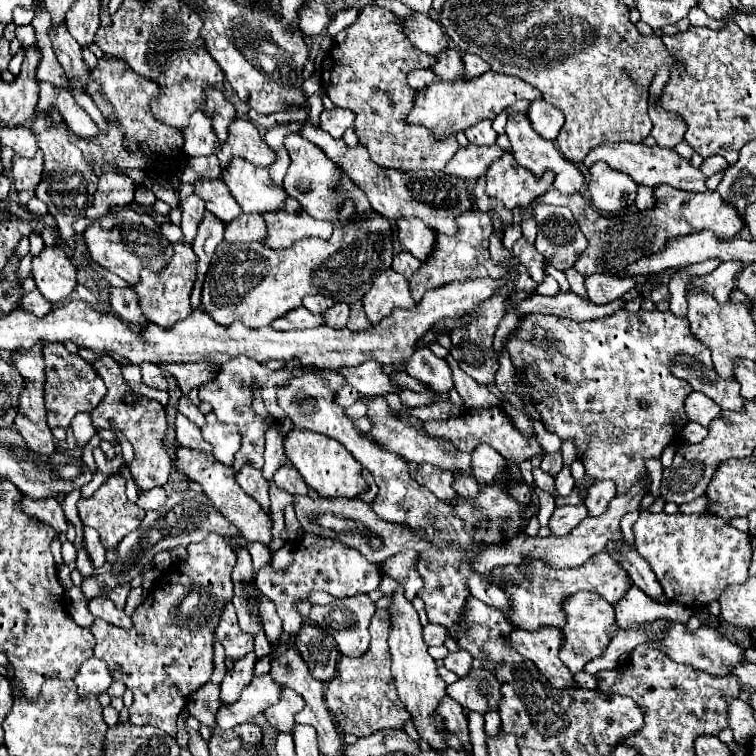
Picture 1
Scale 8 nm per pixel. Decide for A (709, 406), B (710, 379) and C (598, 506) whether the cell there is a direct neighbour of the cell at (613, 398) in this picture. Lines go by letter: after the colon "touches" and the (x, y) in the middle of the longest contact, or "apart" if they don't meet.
A: touches (684, 407)
B: touches (684, 379)
C: touches (611, 479)

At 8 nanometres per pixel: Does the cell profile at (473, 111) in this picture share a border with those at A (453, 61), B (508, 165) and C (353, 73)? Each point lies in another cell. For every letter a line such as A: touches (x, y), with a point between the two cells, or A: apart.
A: touches (450, 80)
B: apart
C: touches (423, 125)

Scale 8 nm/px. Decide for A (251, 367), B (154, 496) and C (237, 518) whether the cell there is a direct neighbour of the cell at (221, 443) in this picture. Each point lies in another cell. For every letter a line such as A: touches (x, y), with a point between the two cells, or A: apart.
A: touches (237, 431)
B: apart
C: touches (220, 462)

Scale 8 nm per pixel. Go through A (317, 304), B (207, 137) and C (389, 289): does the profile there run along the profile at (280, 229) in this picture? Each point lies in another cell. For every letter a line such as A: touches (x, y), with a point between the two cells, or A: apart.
A: apart
B: apart
C: apart

